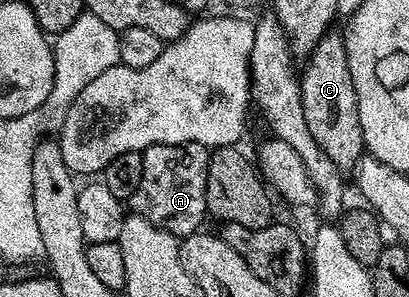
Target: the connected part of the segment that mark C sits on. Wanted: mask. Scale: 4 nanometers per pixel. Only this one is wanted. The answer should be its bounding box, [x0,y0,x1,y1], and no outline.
[300,30,366,170]

